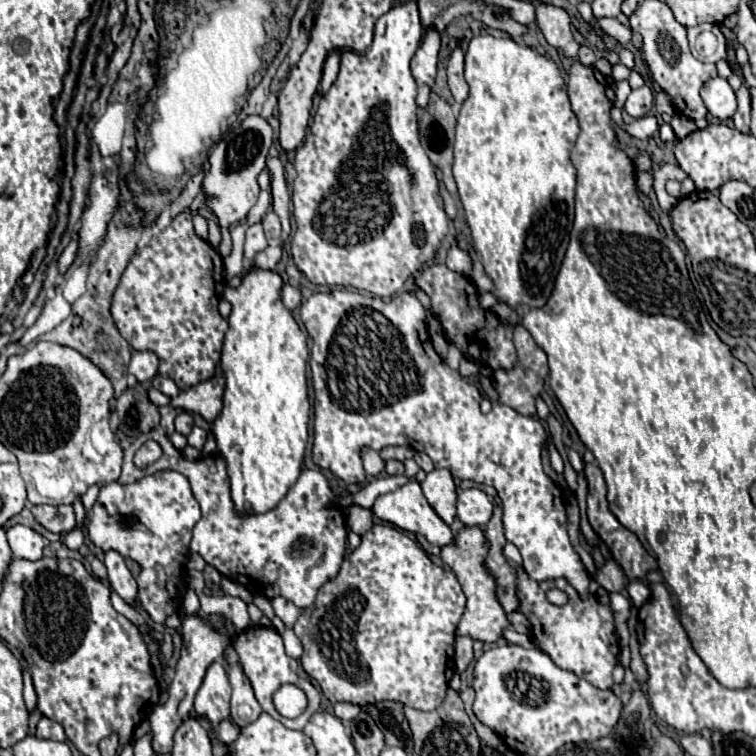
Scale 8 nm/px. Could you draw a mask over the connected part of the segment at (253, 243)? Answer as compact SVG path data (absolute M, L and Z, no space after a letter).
M251 225L247 229L247 239L245 239L245 259L251 261L259 251L263 251L267 247L267 239L263 235L263 227L261 225Z

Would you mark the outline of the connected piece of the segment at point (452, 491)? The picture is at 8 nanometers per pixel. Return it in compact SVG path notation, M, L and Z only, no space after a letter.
M435 469L427 473L427 479L421 483L421 489L429 505L439 513L439 517L451 525L455 519L457 503L457 485L449 469Z

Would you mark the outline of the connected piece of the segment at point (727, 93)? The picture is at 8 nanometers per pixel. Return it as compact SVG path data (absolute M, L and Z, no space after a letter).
M715 77L715 79L707 81L707 85L703 85L703 89L701 89L701 97L705 101L707 111L721 121L731 119L737 109L735 93L733 93L731 85L727 83L727 79Z

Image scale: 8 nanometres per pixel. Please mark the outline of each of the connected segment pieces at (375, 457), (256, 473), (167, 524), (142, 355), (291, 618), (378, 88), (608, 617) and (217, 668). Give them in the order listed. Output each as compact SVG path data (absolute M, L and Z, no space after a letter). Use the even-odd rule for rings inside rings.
M365 449L365 451L363 451L363 465L365 465L365 473L367 473L369 477L377 477L377 475L383 471L385 461L381 459L379 453L375 453L375 451L371 451L371 449Z
M249 267L239 287L225 287L223 291L223 299L231 303L231 315L227 319L229 331L225 333L225 343L221 351L225 395L223 411L211 423L211 431L217 439L219 453L227 461L231 497L235 501L235 507L243 515L271 511L287 495L287 489L299 479L301 461L309 437L309 395L306 379L309 347L291 311L281 301L281 287L283 279L279 273Z
M163 471L137 481L135 485L107 483L87 517L89 539L103 551L115 549L123 557L131 557L141 565L137 577L137 607L143 609L153 623L163 625L165 619L179 609L181 593L187 589L185 561L191 529L199 521L199 503L191 493L187 477L175 471Z
M135 351L127 369L139 383L143 383L143 381L151 381L157 375L157 367L159 367L159 359L155 357L155 353Z
M283 597L271 599L271 605L273 605L273 609L275 609L275 615L285 623L285 627L293 629L293 625L295 625L295 621L297 621L297 617L299 617L301 611L295 609L295 605L291 605L291 601L287 601L287 599L283 599Z
M403 1L397 3L395 7L391 7L383 17L377 19L375 23L375 35L373 35L373 43L371 47L365 51L367 55L359 55L355 51L343 51L341 53L341 65L339 65L339 75L335 79L335 83L331 85L329 93L321 99L321 105L313 117L313 125L309 129L309 135L305 137L303 145L297 147L295 153L295 169L297 169L297 177L293 181L293 207L295 207L295 223L297 223L297 231L291 237L291 255L295 265L299 267L299 271L305 273L305 277L315 283L315 285L341 285L341 287L355 287L355 289L363 289L375 297L391 297L393 293L397 293L403 283L415 275L421 267L429 265L431 261L437 259L437 251L443 243L443 239L449 233L449 219L445 215L443 209L443 199L439 195L439 187L437 187L437 177L435 177L435 169L433 163L429 161L427 153L423 151L421 143L419 143L419 129L417 129L417 83L411 75L409 63L411 57L415 55L415 49L419 47L423 37L423 27L421 27L421 19L419 19L419 11L417 11L417 3L415 1Z
M521 567L519 571L519 597L521 597L521 611L529 617L533 637L539 641L543 651L551 655L555 665L561 669L567 669L575 673L577 677L585 677L599 689L611 689L613 687L613 669L617 665L617 637L615 637L615 621L611 607L601 605L595 597L589 597L587 601L581 601L575 589L565 583L563 579L557 581L545 581L537 583L531 581ZM549 589L561 589L567 593L569 601L563 607L557 607L547 601Z
M217 659L209 665L205 679L195 697L195 713L201 715L209 727L215 727L219 721L229 719L229 697L231 685L223 659Z

